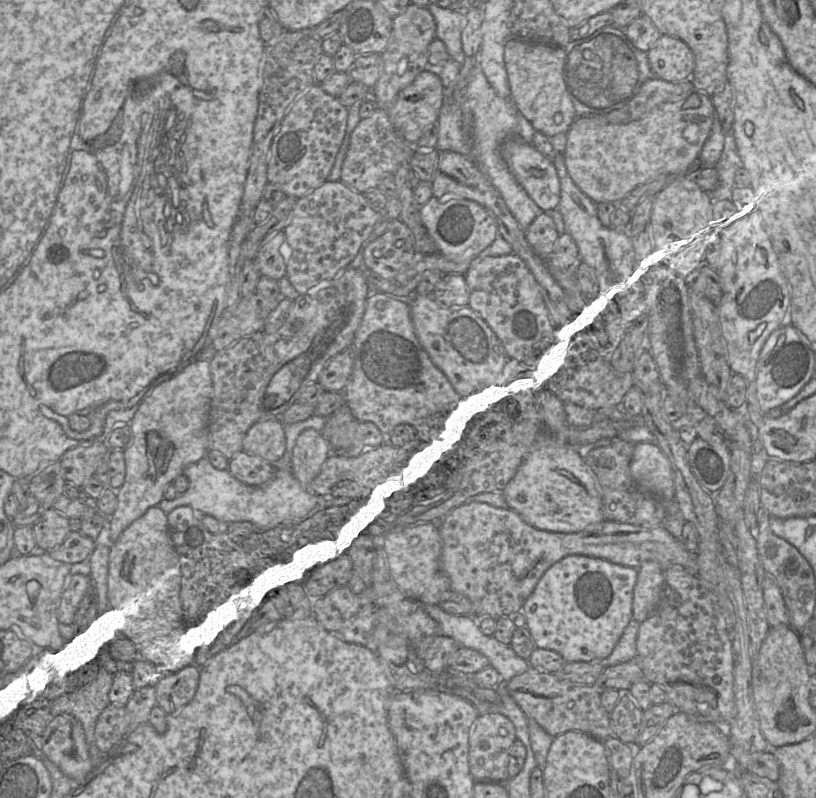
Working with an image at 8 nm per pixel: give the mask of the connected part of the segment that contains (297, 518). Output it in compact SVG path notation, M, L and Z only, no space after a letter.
M313 415L301 422L284 424L286 450L284 455L274 463L275 473L269 481L258 486L249 486L236 479L230 471L215 469L208 458L203 458L187 467L183 473L190 480L190 493L179 496L173 501L163 499L158 507L166 515L176 508L189 507L205 516L211 516L223 524L250 522L260 530L274 529L281 525L298 525L319 512L333 508L351 507L352 501L347 498L323 497L311 492L310 489L303 488L292 473L291 459L297 438L306 429L322 432L327 418Z

